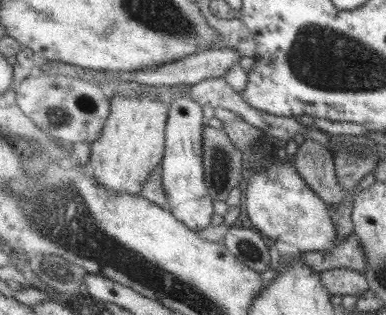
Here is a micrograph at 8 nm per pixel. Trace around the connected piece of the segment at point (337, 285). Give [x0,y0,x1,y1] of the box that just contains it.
[320,268,369,296]

